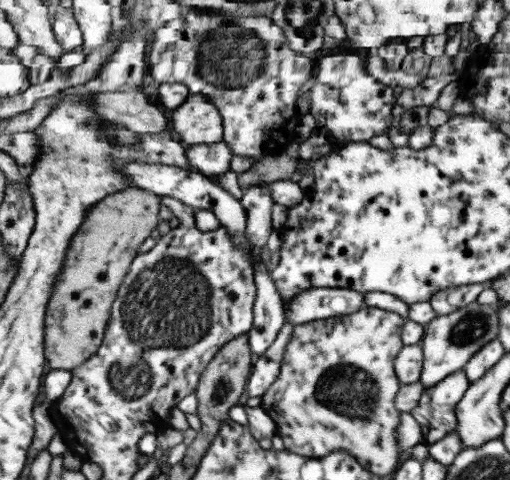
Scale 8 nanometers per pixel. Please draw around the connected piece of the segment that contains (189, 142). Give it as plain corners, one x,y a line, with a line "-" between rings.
191,94
188,100
169,114
173,131
187,146
217,144
225,139
221,110
206,95

